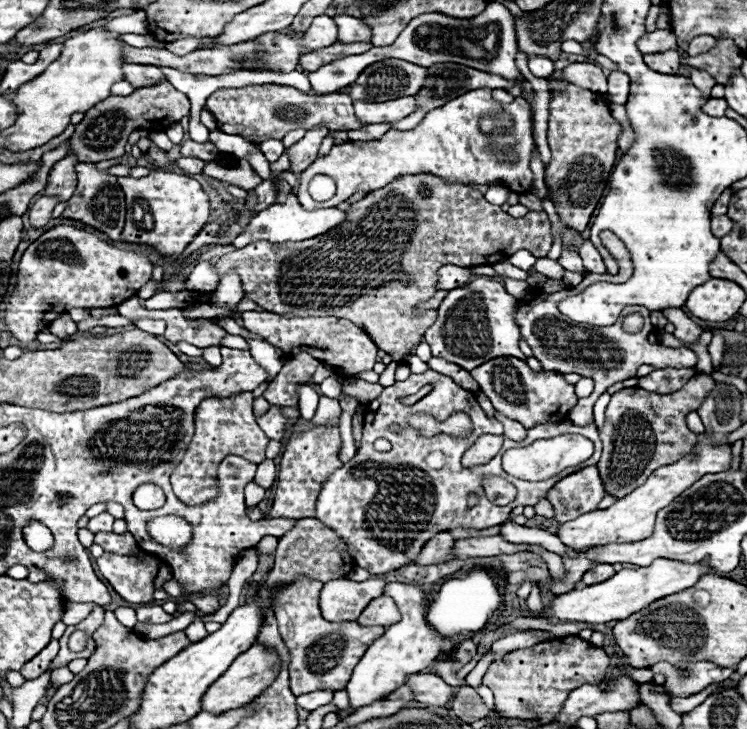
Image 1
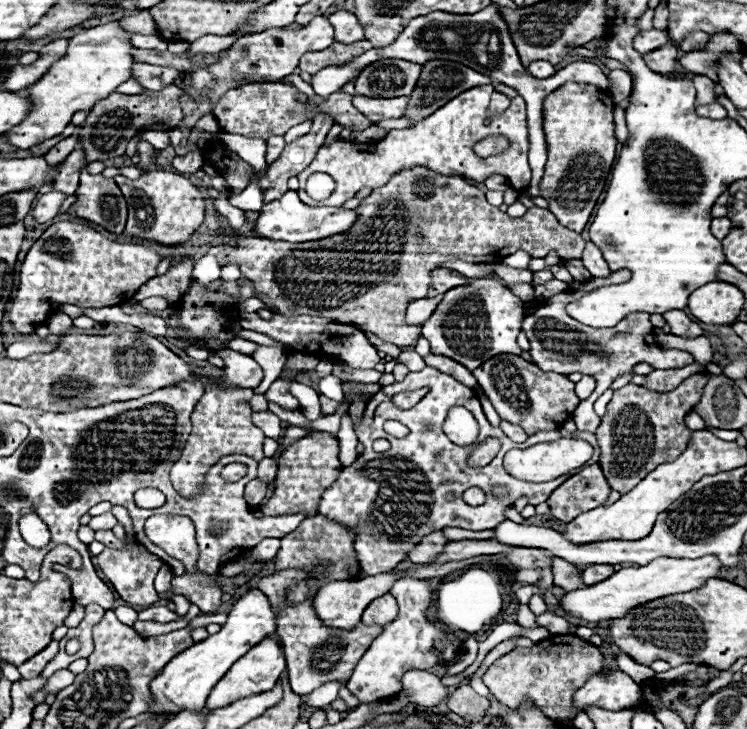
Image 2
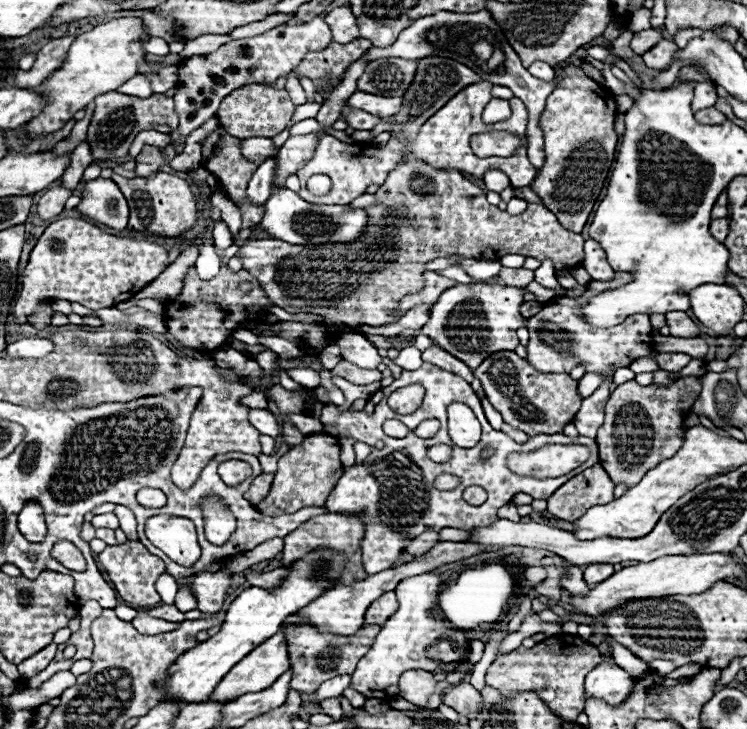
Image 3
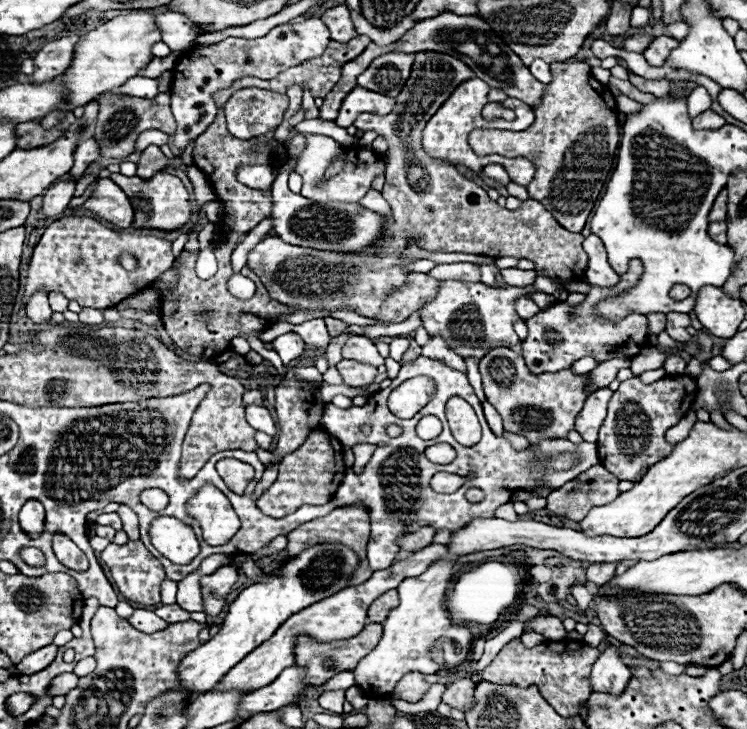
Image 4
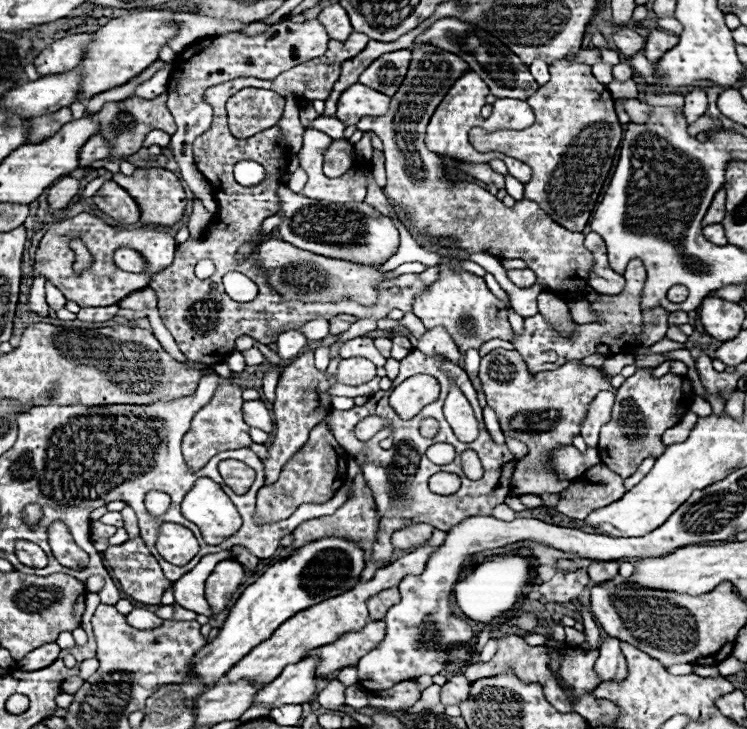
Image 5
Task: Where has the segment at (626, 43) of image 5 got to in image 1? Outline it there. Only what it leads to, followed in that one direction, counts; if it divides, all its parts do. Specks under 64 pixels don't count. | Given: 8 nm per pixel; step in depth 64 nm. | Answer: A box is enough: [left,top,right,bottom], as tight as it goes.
[638,30,676,54]

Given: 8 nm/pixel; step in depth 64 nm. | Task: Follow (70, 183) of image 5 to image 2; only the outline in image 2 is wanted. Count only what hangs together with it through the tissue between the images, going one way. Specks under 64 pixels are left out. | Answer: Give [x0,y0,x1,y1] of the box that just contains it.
[32,192,64,224]

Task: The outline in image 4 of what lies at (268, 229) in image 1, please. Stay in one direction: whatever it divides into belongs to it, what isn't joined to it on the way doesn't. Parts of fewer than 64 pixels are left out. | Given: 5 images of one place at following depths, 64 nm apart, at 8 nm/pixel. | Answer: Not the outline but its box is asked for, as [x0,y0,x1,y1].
[272,166,382,250]

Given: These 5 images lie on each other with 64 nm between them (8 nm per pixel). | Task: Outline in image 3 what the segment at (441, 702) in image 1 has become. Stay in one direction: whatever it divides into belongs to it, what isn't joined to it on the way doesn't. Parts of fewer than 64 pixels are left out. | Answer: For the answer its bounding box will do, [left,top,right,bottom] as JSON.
[398,670,436,706]

